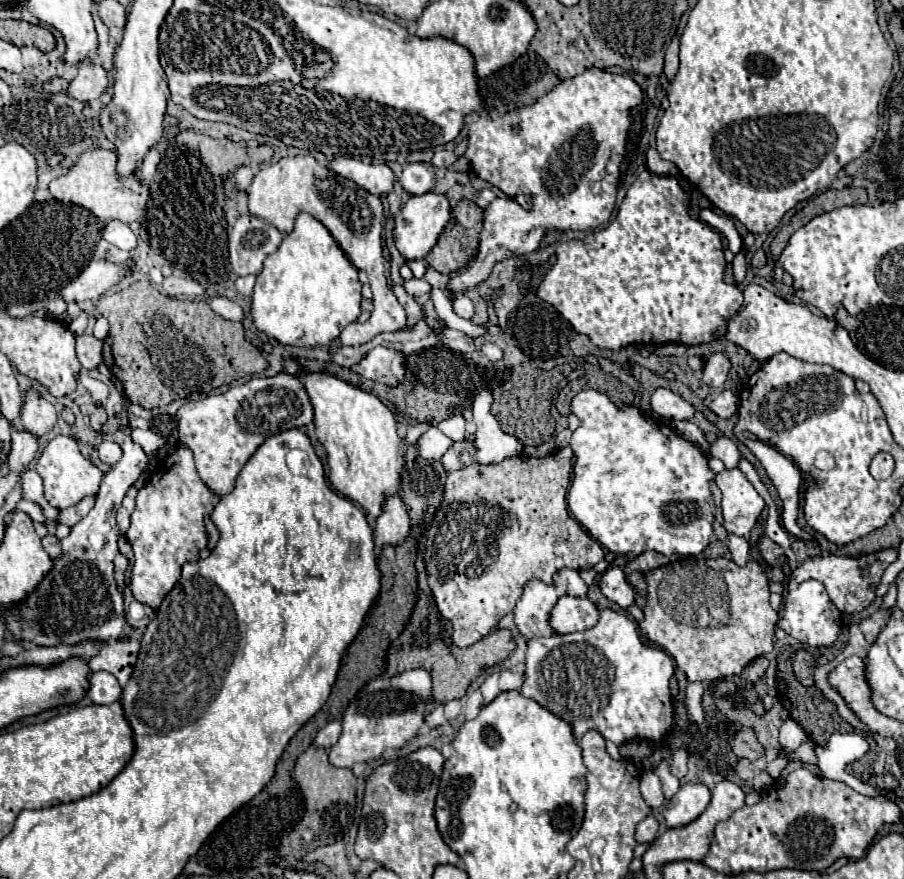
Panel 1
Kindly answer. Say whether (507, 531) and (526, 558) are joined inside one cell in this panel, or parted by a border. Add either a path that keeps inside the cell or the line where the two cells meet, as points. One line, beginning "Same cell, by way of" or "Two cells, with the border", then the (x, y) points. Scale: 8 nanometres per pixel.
Same cell, by way of (528, 556)

